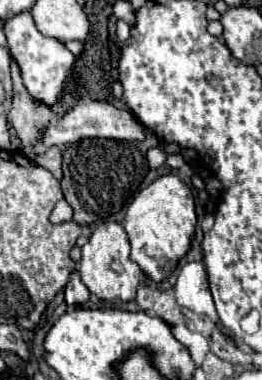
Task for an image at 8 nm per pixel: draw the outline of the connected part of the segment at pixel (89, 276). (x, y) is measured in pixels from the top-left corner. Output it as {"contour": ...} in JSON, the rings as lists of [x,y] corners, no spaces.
{"contour":[[[102,222],[92,232],[90,240],[82,246],[82,258],[78,262],[78,272],[86,288],[96,294],[100,300],[134,300],[136,288],[144,276],[138,264],[130,260],[130,244],[128,236],[124,232],[124,226],[120,222]]]}

